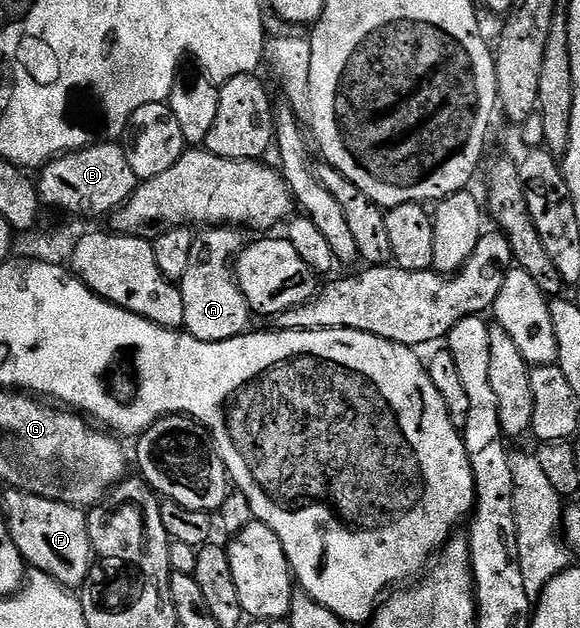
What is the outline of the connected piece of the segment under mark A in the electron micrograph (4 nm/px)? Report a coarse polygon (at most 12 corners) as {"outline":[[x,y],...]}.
{"outline":[[238,227],[195,236],[180,282],[184,329],[227,341],[251,328]]}

